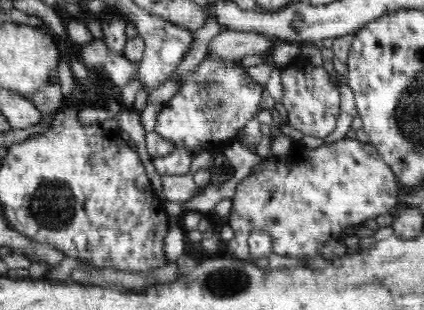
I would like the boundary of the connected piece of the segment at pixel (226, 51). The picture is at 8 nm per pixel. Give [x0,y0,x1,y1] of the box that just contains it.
[206,30,276,62]

